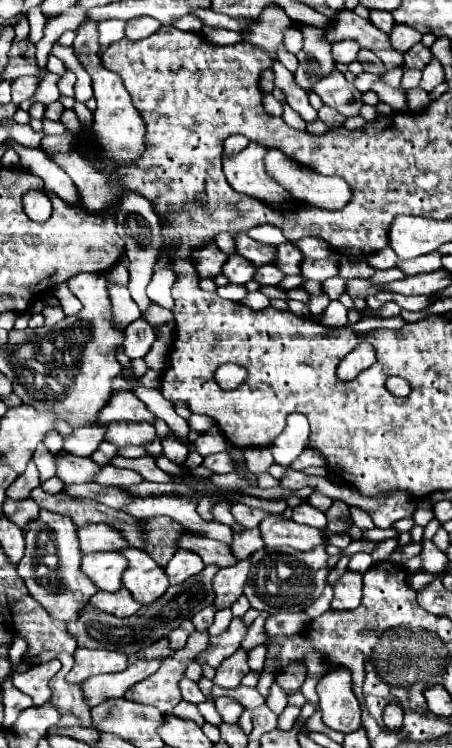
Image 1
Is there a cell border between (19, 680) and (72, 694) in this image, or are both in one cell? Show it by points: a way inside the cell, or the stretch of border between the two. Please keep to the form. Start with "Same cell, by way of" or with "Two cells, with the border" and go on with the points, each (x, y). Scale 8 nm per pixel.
Two cells, with the border (32, 665), (39, 665), (54, 659), (61, 662), (61, 669), (51, 681), (51, 700)

